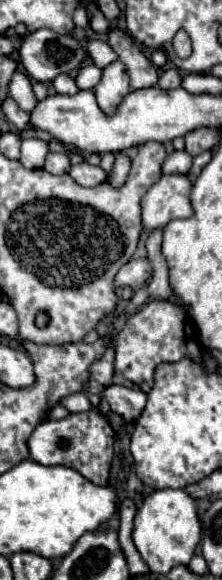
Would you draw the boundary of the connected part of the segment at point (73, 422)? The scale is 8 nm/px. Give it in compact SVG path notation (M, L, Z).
M94 406L88 412L68 414L62 420L44 420L40 422L32 436L28 438L30 458L44 466L68 466L78 470L84 478L94 484L108 484L110 464L114 458L114 430L106 416Z

